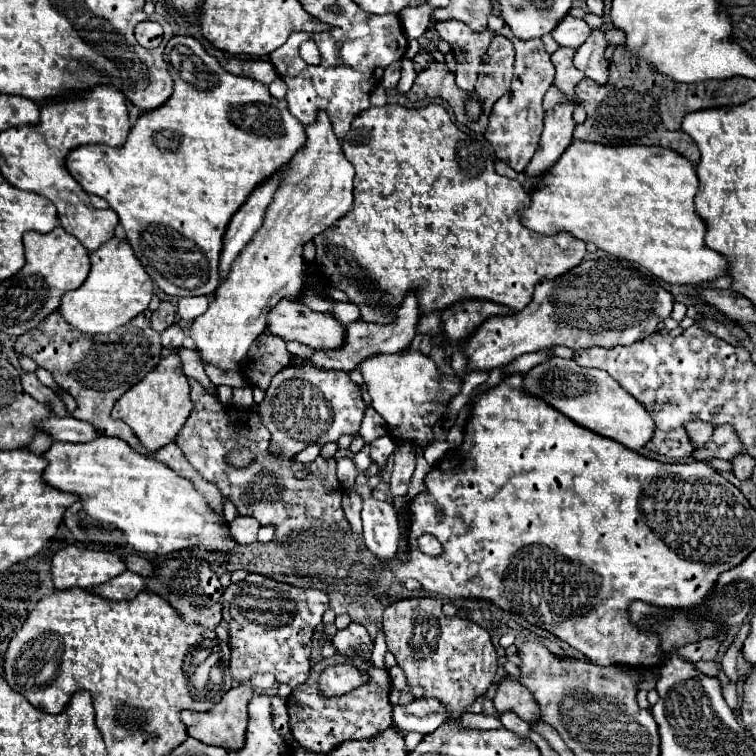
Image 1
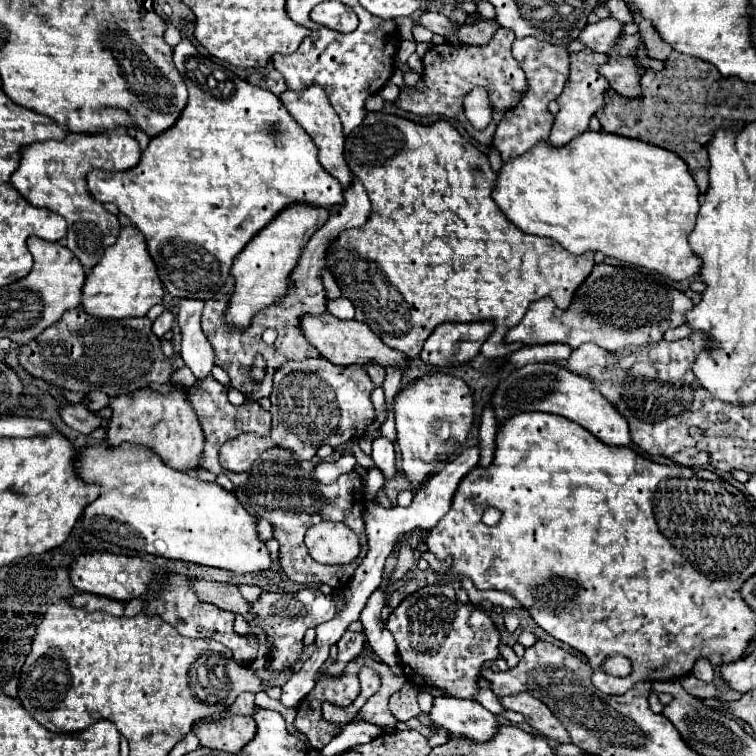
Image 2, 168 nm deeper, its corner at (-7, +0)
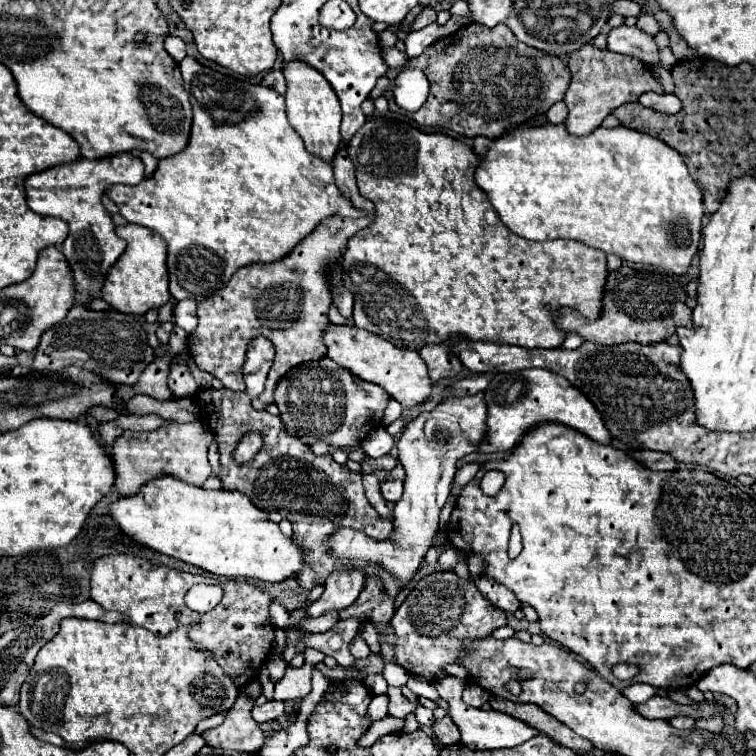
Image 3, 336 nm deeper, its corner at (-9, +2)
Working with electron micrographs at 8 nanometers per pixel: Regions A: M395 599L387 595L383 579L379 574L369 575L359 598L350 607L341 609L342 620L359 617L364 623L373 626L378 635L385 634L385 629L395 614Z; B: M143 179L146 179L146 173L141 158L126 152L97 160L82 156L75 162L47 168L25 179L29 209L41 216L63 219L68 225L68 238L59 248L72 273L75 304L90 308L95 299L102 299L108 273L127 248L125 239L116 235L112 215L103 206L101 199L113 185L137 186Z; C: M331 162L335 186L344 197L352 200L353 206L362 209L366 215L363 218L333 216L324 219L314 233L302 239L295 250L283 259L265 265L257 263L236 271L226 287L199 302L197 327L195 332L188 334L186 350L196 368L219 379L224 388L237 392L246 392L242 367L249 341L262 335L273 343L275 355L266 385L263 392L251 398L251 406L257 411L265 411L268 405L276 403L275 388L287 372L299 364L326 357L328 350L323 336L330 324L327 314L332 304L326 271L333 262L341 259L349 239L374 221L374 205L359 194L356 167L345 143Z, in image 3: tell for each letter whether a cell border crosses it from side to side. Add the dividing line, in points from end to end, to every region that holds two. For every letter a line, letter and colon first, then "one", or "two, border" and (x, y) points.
A: one
B: one
C: one

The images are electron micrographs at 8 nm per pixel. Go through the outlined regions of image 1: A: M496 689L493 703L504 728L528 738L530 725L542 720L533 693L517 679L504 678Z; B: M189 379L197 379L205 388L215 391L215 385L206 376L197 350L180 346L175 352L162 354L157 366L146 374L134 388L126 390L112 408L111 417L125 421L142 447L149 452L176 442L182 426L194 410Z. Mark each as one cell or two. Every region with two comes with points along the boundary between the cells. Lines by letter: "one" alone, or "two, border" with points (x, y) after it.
A: two, border (499, 714), (505, 710), (512, 710), (529, 725)
B: two, border (175, 351), (179, 358), (181, 370), (189, 378)

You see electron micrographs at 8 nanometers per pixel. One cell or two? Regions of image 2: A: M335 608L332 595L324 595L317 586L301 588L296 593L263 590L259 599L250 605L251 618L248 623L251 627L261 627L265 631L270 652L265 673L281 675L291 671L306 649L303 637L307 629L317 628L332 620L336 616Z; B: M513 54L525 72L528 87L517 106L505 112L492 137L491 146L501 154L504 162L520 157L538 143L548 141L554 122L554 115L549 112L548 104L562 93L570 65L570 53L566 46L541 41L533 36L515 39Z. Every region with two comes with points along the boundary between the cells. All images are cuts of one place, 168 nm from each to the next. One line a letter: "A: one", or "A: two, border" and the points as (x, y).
A: one
B: one

